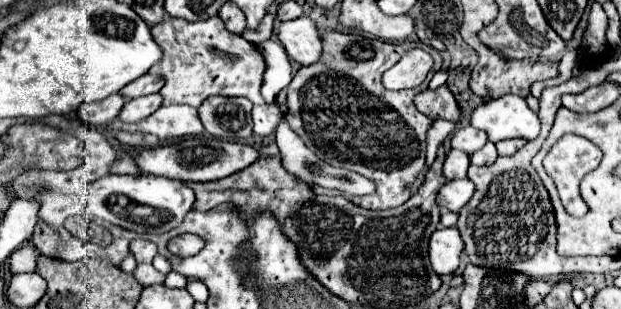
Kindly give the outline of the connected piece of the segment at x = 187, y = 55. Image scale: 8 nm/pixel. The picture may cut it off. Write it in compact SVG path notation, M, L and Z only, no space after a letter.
M211 17L207 21L163 21L153 25L151 33L163 49L163 59L149 69L153 75L165 79L165 85L159 91L163 105L185 103L199 107L211 95L247 97L253 105L265 103L259 93L265 73L263 55L241 35L229 33L221 17Z

